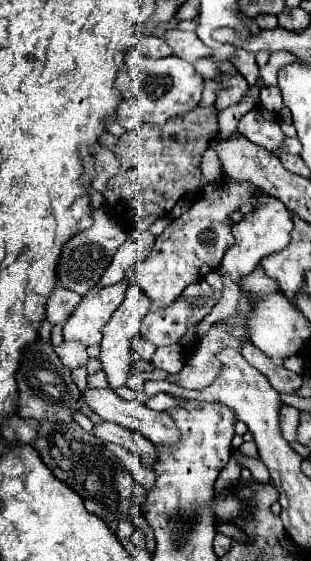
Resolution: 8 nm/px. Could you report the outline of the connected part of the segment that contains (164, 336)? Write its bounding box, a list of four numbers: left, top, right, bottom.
[140,280,218,346]

